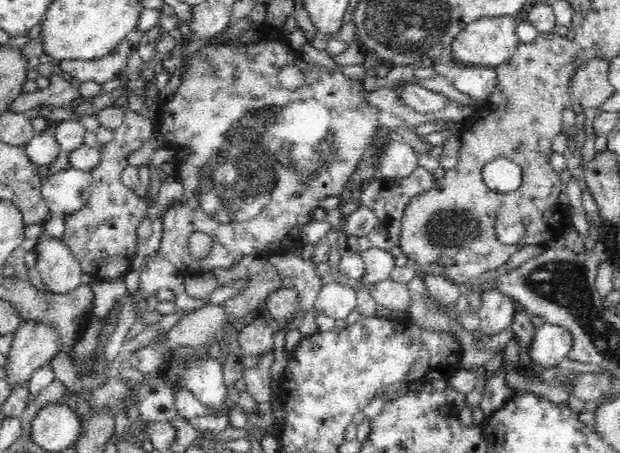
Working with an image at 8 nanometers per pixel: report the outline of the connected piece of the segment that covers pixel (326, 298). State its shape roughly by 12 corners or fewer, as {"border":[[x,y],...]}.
{"border":[[336,281],[323,285],[314,311],[334,320],[356,309],[357,293]]}

